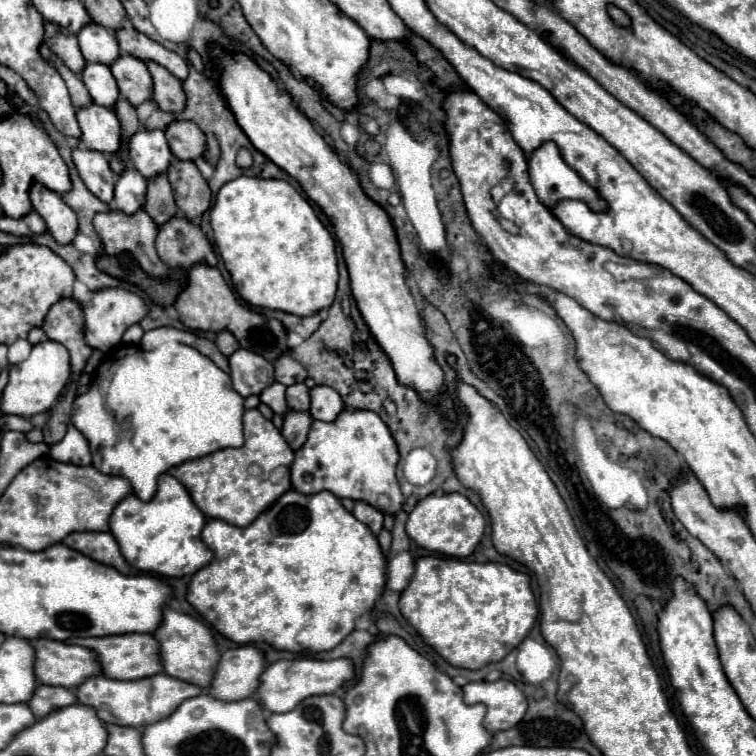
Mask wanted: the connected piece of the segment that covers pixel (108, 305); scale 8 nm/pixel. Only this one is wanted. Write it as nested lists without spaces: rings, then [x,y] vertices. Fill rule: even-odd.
[[[106,289],[106,291],[98,291],[92,293],[92,307],[84,307],[84,317],[86,317],[86,343],[92,349],[98,349],[102,353],[110,351],[112,347],[116,347],[122,341],[124,331],[134,325],[140,323],[140,319],[146,315],[146,305],[144,301],[124,289]]]

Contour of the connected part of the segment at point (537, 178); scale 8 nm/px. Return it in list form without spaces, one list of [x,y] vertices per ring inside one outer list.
[[[544,143],[542,147],[538,147],[538,151],[534,151],[534,155],[530,157],[528,161],[528,173],[530,173],[530,183],[538,195],[538,199],[546,205],[546,207],[552,207],[554,203],[558,203],[560,199],[582,199],[586,201],[594,211],[600,211],[604,209],[606,205],[602,203],[602,199],[598,199],[598,193],[588,185],[584,183],[574,169],[570,169],[564,159],[560,157],[560,151],[554,143]]]

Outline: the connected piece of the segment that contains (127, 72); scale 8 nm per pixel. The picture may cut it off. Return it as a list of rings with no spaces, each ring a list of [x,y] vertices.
[[[120,55],[120,59],[110,69],[118,81],[120,95],[134,107],[152,99],[154,83],[144,61],[132,55]]]

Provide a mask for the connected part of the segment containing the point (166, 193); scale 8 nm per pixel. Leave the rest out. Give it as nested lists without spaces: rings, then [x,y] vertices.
[[[158,175],[154,179],[148,179],[148,193],[146,193],[144,211],[154,219],[154,223],[158,227],[168,223],[178,213],[176,201],[174,201],[174,191],[172,191],[166,175]]]

